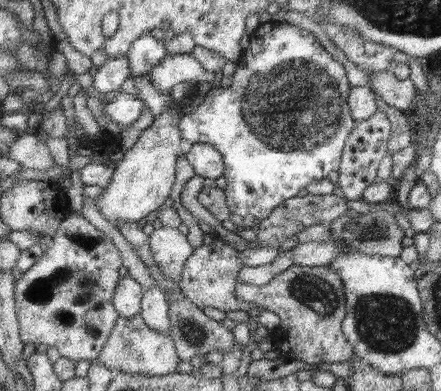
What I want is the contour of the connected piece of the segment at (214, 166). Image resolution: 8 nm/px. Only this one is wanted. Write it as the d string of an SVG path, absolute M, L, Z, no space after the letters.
M195 143L187 147L185 154L195 175L217 180L225 174L224 156L216 147L207 143Z

